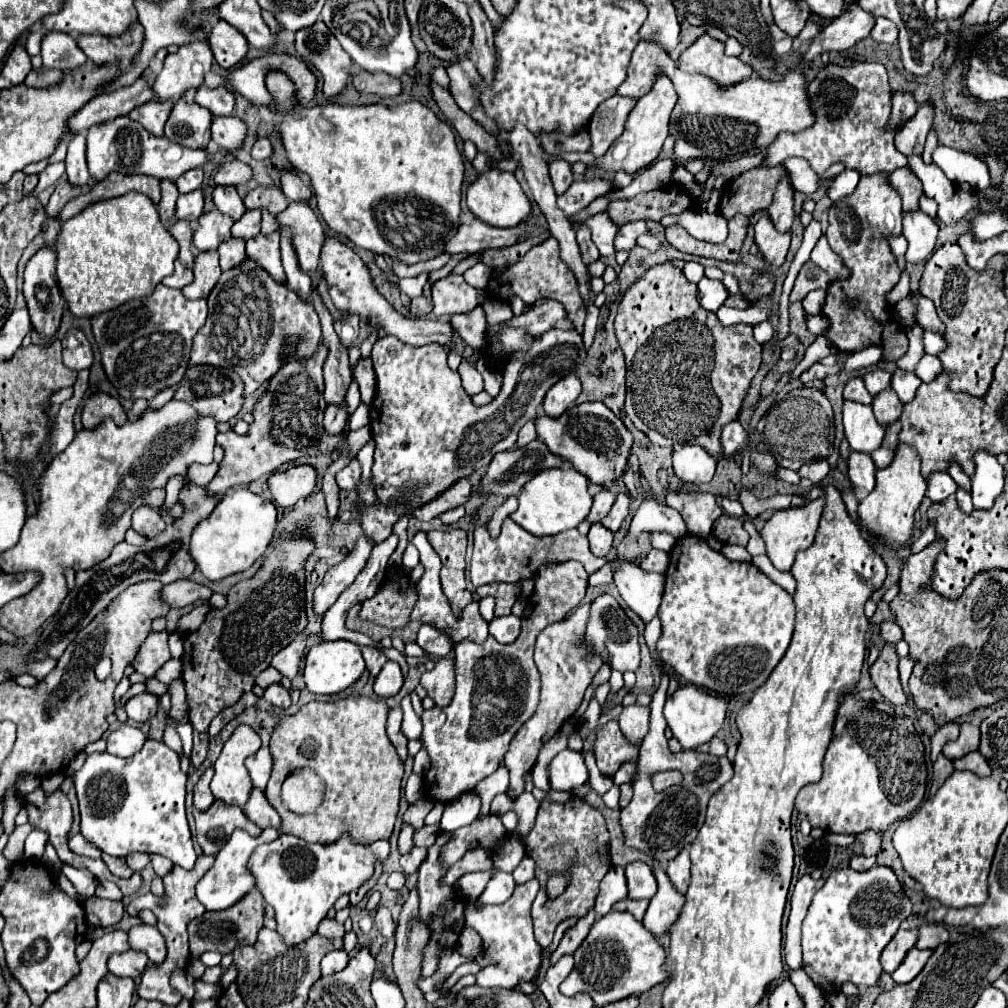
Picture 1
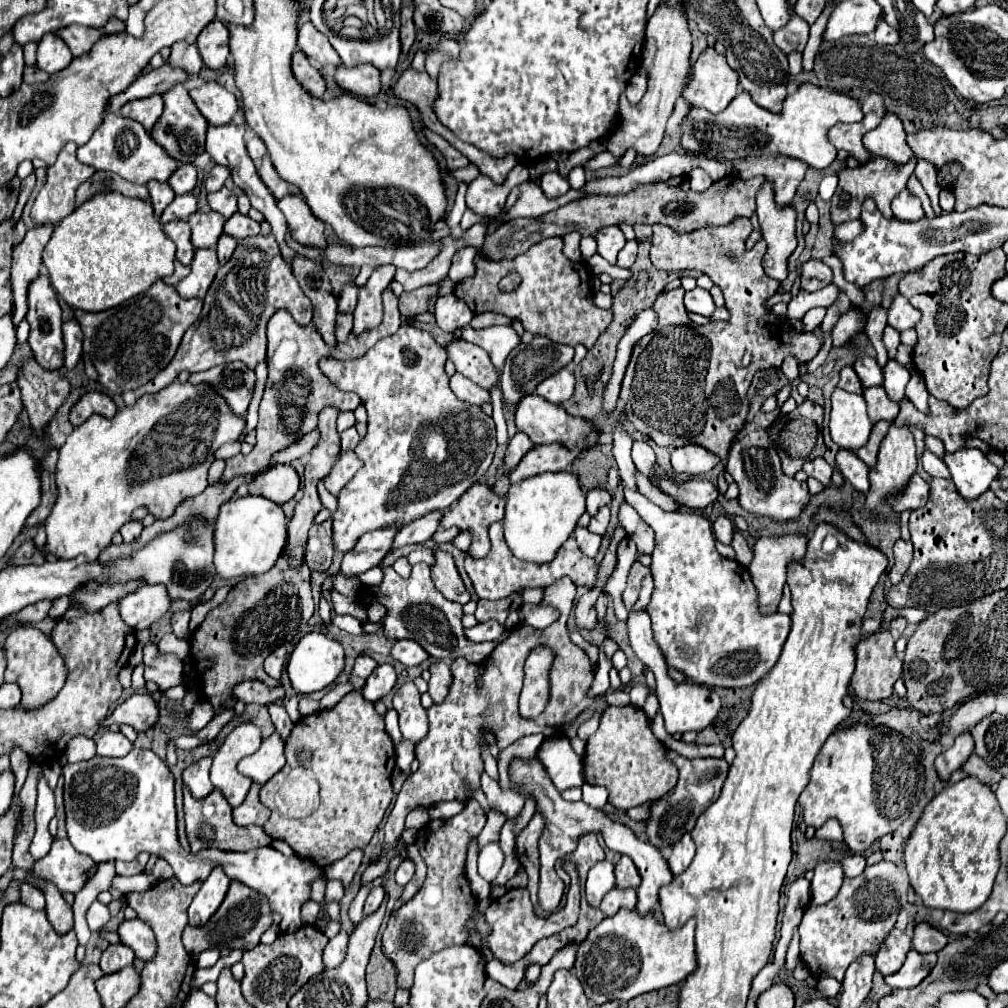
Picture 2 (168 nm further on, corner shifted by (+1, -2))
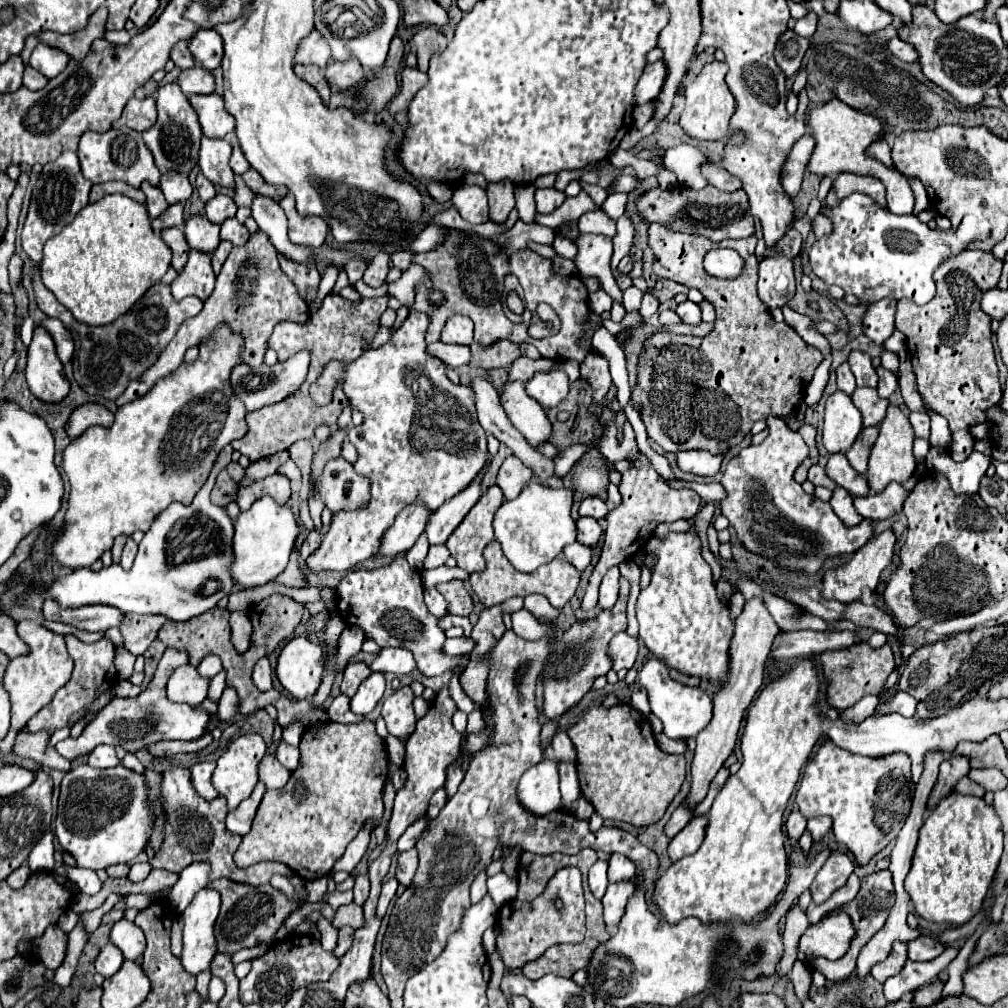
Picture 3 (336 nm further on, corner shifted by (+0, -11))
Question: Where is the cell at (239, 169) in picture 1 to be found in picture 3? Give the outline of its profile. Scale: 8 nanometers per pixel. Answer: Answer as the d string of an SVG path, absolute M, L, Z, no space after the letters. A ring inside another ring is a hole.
M197 174L197 180L195 180L195 184L197 184L197 192L199 192L199 198L203 200L203 202L209 202L217 192L215 192L215 186L207 180L207 178L203 178L203 174Z

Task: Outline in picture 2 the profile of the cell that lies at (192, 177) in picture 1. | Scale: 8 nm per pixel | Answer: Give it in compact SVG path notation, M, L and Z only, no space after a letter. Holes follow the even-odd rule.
M180 165L176 169L176 173L172 173L172 177L168 179L168 183L176 195L190 193L196 187L196 181L198 181L198 177L196 177L194 165Z

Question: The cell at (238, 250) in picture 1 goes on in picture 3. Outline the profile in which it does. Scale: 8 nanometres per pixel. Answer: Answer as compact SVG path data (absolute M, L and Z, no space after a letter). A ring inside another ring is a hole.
M221 242L215 250L213 250L213 254L211 254L211 260L213 260L213 272L215 274L219 274L219 270L221 270L221 266L223 266L223 262L225 262L225 258L227 258L227 254L231 252L231 242Z

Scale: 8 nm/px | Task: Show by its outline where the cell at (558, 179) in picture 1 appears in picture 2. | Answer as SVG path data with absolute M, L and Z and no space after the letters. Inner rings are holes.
M548 171L540 179L540 187L542 187L542 191L548 199L556 199L556 197L564 195L570 189L570 183L558 171Z

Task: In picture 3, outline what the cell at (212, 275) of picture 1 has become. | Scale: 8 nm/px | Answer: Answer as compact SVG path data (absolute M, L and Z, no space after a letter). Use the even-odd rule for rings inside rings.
M191 250L189 260L177 278L171 282L171 292L175 300L183 300L185 296L197 296L199 300L207 300L215 286L215 274L211 270L211 256L207 252Z

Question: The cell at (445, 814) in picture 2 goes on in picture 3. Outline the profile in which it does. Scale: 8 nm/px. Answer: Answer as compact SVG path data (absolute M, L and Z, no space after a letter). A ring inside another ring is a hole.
M421 818L421 820L417 820L401 838L399 838L399 842L397 842L397 850L399 852L405 852L405 850L409 850L409 848L413 848L415 846L415 842L419 840L419 836L423 834L423 830L425 830L425 826L429 824L429 818Z

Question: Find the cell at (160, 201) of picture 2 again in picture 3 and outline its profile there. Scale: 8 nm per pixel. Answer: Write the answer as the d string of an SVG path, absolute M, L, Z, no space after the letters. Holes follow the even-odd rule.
M143 182L141 184L141 190L145 192L145 196L147 196L147 212L149 212L149 216L151 216L151 220L153 218L157 218L159 214L163 214L165 210L167 210L167 202L165 202L165 198L163 198L163 194L161 194L161 190L157 188L157 186L151 186L149 182Z

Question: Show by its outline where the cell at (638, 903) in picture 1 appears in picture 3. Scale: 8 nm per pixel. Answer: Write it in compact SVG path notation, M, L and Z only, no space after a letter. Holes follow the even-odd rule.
M621 880L621 882L611 882L607 886L607 892L603 896L603 908L605 908L605 922L607 924L619 924L629 896L633 894L635 882L633 880Z

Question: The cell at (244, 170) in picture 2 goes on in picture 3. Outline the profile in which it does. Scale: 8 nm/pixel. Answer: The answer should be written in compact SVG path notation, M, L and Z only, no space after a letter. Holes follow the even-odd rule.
M203 138L199 152L199 168L203 176L209 178L213 184L233 188L233 170L229 166L229 154L231 154L229 142Z

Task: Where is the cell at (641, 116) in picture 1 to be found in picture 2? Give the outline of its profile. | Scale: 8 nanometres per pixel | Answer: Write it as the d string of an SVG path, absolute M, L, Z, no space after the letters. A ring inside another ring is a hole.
M662 1L656 13L650 17L646 27L646 43L644 43L644 59L642 65L648 71L648 91L638 105L620 103L620 131L612 133L608 139L608 151L620 159L628 149L634 149L640 157L652 157L664 137L666 121L674 111L674 103L682 93L684 81L690 69L690 49L692 37L688 29L688 21L680 9L674 9L670 3Z

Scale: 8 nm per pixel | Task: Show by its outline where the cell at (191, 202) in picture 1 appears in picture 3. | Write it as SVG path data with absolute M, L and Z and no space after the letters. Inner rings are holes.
M171 204L171 206L159 216L159 220L163 222L165 228L167 228L167 226L181 226L181 224L185 222L185 218L183 218L183 204Z

